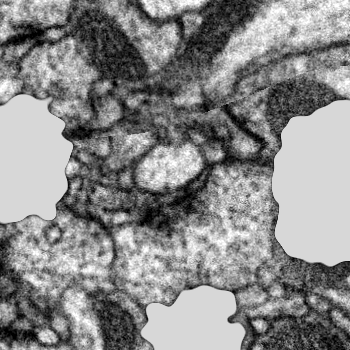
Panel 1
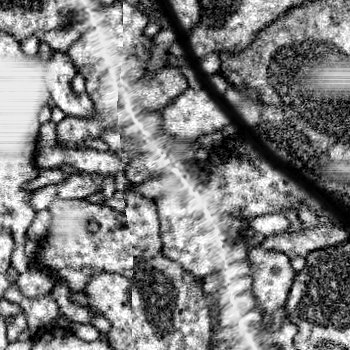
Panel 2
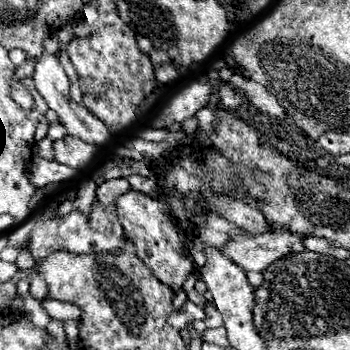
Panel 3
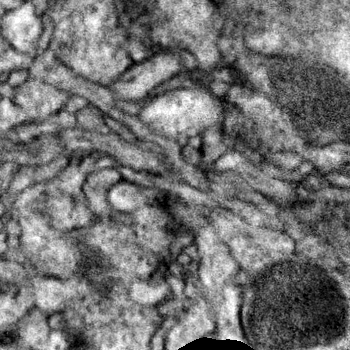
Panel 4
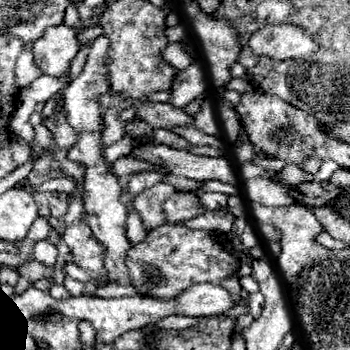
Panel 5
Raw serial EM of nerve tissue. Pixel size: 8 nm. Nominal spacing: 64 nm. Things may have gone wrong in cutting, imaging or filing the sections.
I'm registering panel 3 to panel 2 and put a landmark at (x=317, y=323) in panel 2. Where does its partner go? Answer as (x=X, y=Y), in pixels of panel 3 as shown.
(x=285, y=335)

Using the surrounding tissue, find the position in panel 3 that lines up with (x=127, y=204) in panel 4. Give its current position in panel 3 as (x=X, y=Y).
(x=138, y=216)

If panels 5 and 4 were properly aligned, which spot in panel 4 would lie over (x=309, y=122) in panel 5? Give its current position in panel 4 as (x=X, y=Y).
(x=294, y=121)

